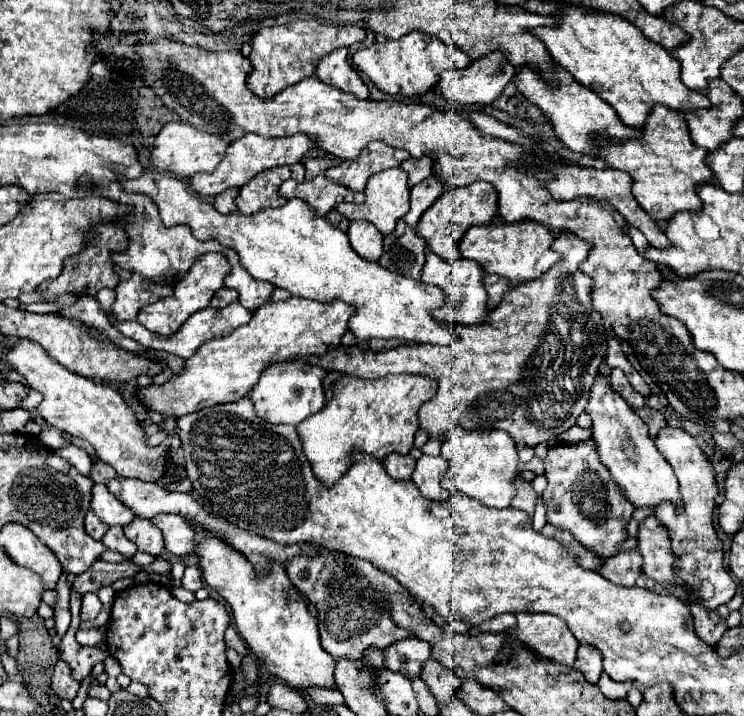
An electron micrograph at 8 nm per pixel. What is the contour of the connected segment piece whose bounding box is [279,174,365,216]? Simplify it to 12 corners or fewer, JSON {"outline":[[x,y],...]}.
{"outline":[[325,174],[309,182],[285,180],[283,198],[301,198],[317,214],[341,202],[363,204],[355,192]]}

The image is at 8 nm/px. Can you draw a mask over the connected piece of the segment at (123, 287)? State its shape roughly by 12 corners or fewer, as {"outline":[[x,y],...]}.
{"outline":[[131,274],[115,288],[113,314],[135,320],[143,306],[173,294],[173,284],[137,290],[141,276]]}

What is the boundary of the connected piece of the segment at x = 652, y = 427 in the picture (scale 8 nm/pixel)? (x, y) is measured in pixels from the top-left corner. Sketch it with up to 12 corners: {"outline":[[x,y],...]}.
{"outline":[[653,410],[641,414],[649,426],[649,436],[655,436],[659,428],[665,426],[663,414]]}

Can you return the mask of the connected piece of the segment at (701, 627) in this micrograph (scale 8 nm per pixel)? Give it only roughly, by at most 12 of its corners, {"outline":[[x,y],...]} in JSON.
{"outline":[[693,606],[697,636],[715,646],[727,630],[717,612]]}

